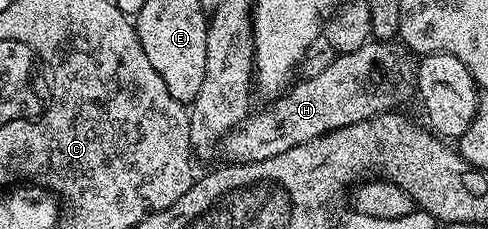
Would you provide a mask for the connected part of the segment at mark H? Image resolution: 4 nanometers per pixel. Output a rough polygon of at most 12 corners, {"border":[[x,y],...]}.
{"border":[[369,41],[293,82],[222,140],[266,161],[393,110],[399,42]]}

